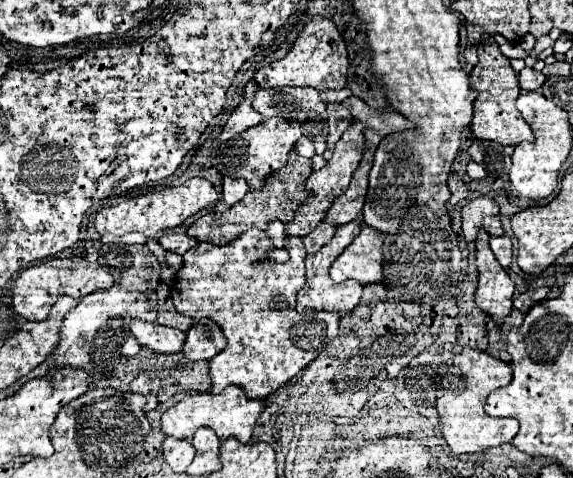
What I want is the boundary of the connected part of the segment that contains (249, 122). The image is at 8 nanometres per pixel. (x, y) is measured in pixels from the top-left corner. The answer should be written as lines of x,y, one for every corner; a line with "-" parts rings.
248,98
246,102
242,102
240,106
236,106
232,110
232,114
230,114
230,118
228,118
228,122
226,122
226,126
224,126
222,134
220,134
220,140
224,142
224,140
236,136
238,132
242,132
242,130
246,130
250,126
256,126
260,122
262,122
262,116
252,108
250,98

